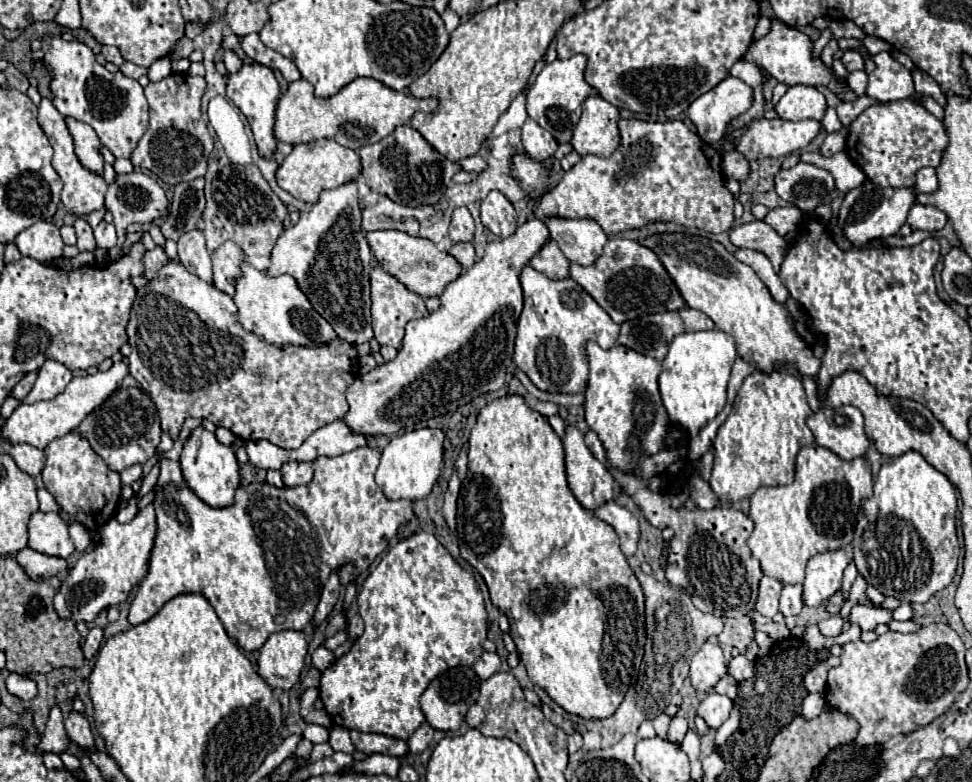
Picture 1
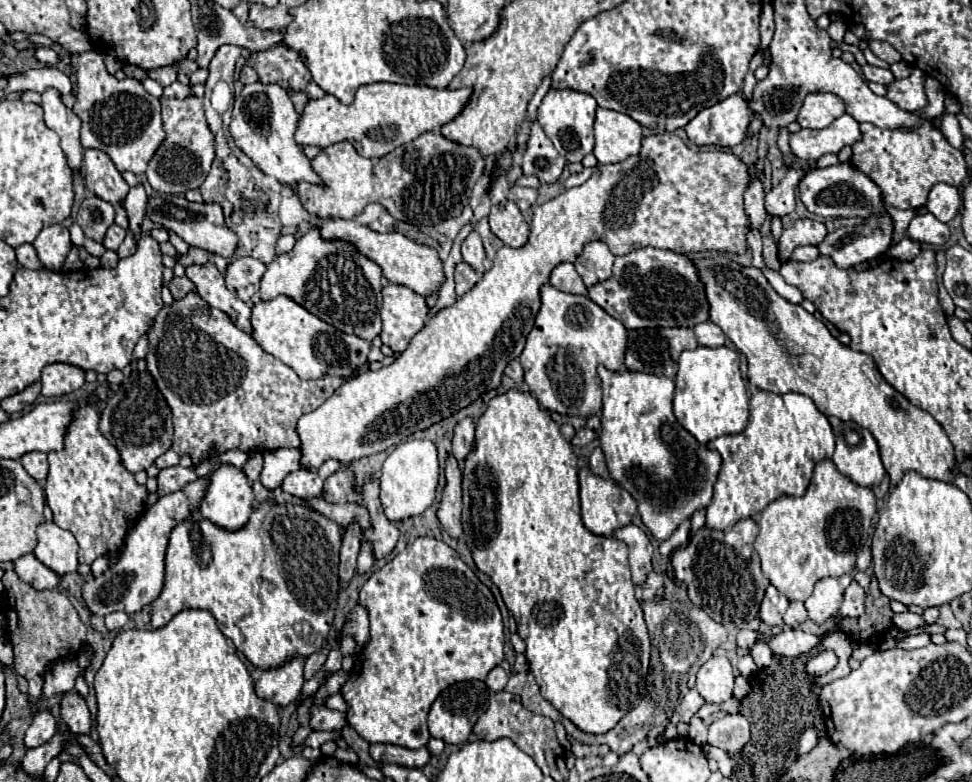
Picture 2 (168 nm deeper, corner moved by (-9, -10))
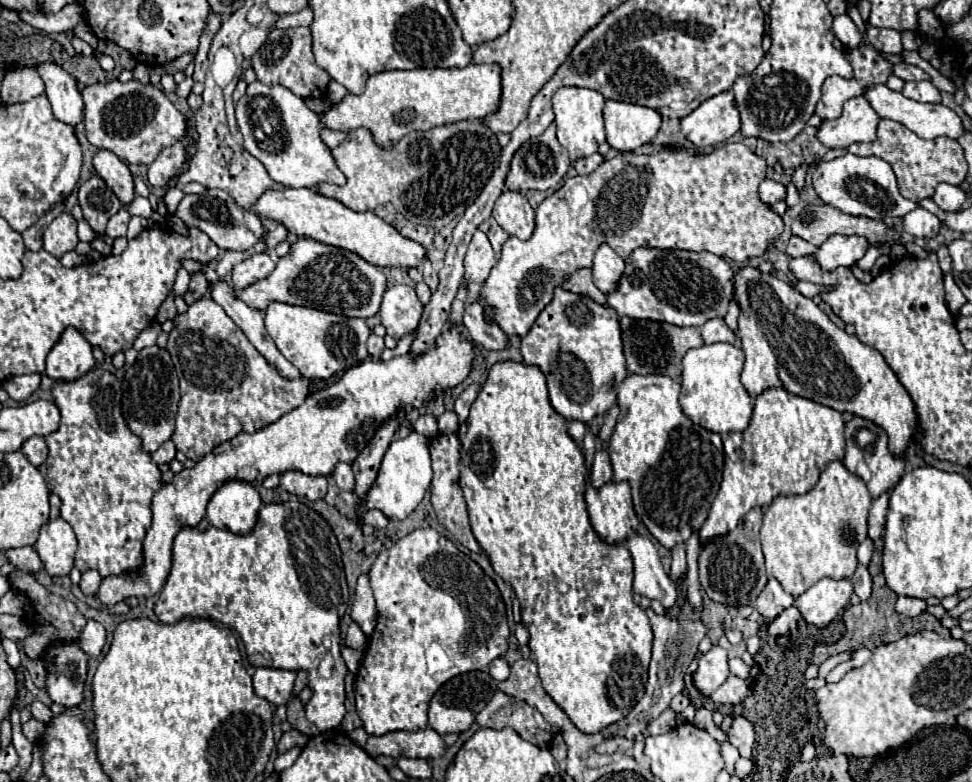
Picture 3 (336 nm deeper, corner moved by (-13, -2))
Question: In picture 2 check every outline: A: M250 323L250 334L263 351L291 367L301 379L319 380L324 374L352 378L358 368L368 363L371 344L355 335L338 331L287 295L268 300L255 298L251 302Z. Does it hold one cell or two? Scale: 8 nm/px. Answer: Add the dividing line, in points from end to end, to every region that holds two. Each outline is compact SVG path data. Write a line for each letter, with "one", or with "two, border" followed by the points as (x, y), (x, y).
A: one

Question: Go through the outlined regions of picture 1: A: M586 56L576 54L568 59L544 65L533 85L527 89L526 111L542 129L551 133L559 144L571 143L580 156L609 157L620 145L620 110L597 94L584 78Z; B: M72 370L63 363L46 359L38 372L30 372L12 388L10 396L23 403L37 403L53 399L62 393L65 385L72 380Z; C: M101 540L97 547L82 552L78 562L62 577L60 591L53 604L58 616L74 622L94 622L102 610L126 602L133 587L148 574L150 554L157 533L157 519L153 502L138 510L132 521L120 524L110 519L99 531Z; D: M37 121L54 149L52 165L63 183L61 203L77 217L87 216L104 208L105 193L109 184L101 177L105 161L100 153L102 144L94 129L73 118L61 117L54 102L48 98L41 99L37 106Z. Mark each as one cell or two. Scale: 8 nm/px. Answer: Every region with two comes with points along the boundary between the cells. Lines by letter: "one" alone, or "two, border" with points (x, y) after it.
A: two, border (595, 93), (590, 94), (581, 105), (581, 113), (572, 130), (571, 142)
B: two, border (37, 372), (30, 390), (22, 399), (23, 401)
C: one
D: two, border (65, 118), (65, 124), (72, 138), (75, 156), (86, 168), (100, 176)

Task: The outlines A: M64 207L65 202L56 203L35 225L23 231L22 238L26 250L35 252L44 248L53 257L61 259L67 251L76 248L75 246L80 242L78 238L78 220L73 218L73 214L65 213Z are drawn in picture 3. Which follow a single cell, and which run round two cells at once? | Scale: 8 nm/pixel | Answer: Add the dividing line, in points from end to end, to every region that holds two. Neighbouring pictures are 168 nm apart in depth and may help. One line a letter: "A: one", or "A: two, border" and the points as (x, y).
A: two, border (63, 212), (44, 229), (41, 240), (43, 247)

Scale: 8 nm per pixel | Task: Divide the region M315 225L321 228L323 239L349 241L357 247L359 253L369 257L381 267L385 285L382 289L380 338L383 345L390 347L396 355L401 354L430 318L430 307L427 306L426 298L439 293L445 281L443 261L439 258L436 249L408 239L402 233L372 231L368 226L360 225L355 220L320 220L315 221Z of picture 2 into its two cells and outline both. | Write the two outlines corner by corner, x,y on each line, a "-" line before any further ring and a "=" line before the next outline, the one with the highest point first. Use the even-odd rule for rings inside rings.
345,219
320,220
315,221
315,225
321,228
323,239
341,239
353,243
359,253
369,257
381,267
385,283
404,285
411,291
427,298
439,293
445,281
443,261
439,258
436,249
408,239
402,233
379,233
372,231
366,225
356,223
355,220
=
385,283
382,289
381,341
396,355
409,346
427,322
429,308
423,297
404,285

